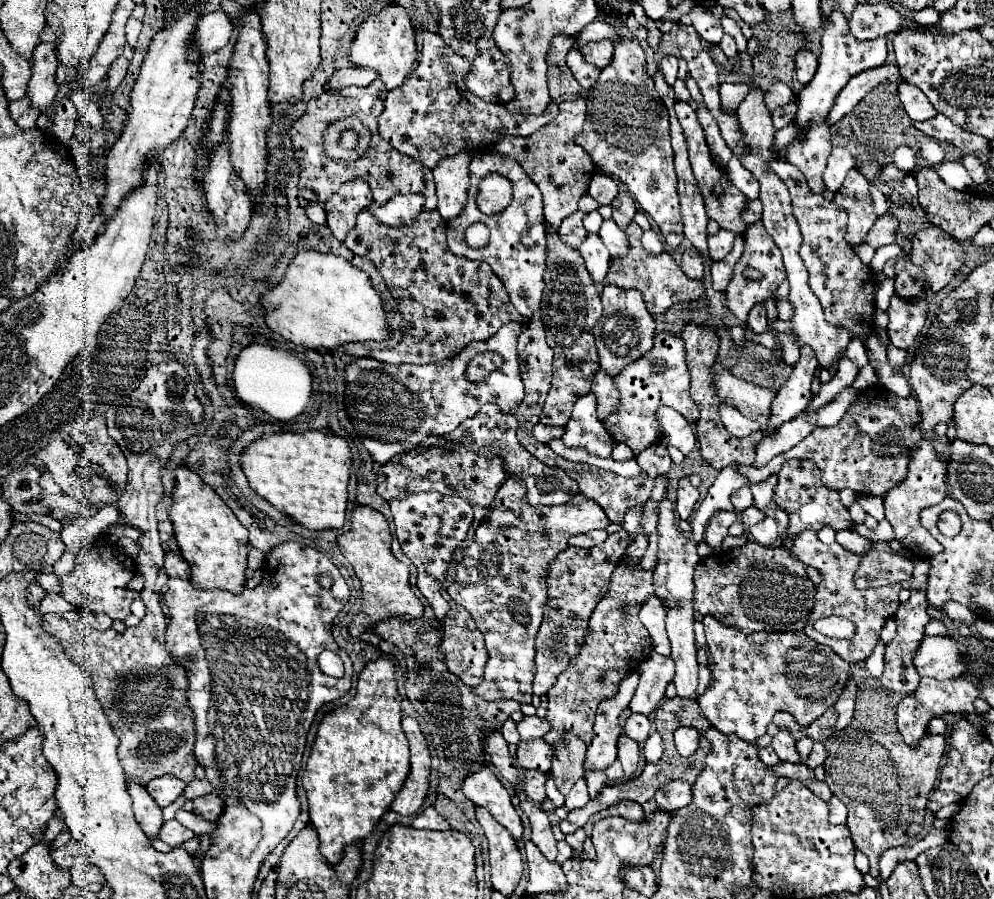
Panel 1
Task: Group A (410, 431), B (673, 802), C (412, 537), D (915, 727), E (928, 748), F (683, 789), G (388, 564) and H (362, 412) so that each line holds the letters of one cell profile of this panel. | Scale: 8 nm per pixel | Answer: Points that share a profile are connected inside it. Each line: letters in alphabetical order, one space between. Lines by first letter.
A H
B F
C
D
E
G

